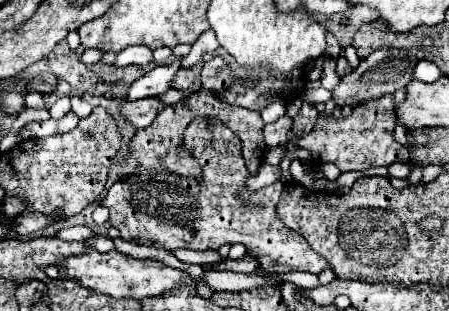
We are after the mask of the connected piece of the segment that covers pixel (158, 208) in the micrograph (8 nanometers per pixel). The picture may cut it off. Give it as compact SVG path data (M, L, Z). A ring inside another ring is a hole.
M195 118L187 126L185 146L203 164L203 180L177 178L167 172L139 172L135 176L115 182L101 206L109 208L109 222L121 232L123 240L135 244L147 244L163 250L217 250L223 244L243 244L247 252L259 258L265 272L287 274L293 270L305 270L321 274L329 268L329 262L313 252L303 236L289 230L277 220L275 206L283 192L283 182L275 182L257 192L245 188L249 170L241 156L241 140L217 118L213 128L205 124L205 118ZM242 196L244 201L237 200ZM257 204L257 212L253 212Z

